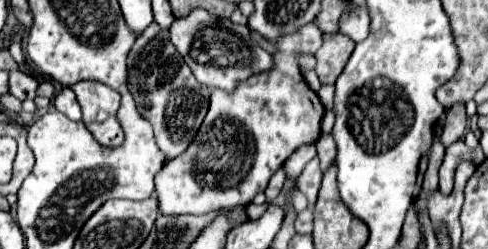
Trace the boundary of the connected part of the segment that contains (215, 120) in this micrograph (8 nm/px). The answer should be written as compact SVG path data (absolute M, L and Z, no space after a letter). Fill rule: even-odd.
M313 23L297 29L295 33L281 35L275 39L273 69L257 73L247 81L239 83L233 91L211 89L211 105L207 117L193 141L193 147L185 155L171 159L155 175L155 193L161 215L205 215L215 209L249 205L259 191L265 191L271 175L285 163L285 159L301 145L313 143L321 133L323 105L319 97L303 85L303 75L293 59L297 51L317 51L321 47L321 31ZM197 177L209 177L209 185L201 185Z

